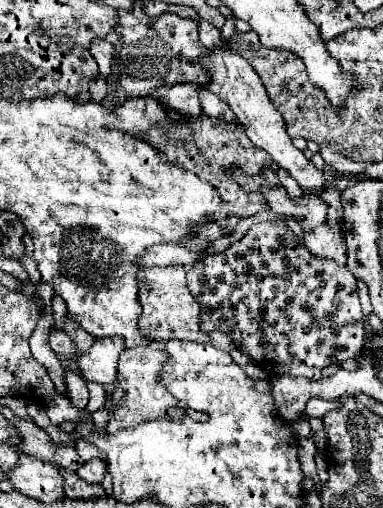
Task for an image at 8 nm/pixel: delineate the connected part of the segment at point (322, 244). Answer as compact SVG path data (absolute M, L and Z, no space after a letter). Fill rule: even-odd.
M318 226L314 230L302 230L306 246L320 258L332 258L336 264L346 264L346 240L340 228Z

